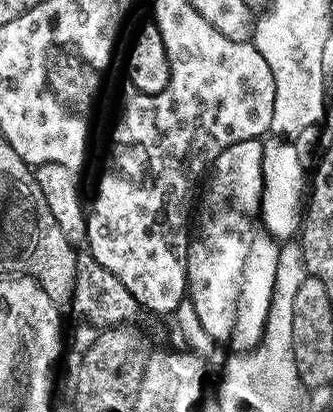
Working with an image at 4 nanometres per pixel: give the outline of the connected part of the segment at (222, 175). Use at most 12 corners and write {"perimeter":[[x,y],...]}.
{"perimeter":[[261,139],[208,172],[187,273],[230,352],[263,337],[279,243],[260,216]]}

